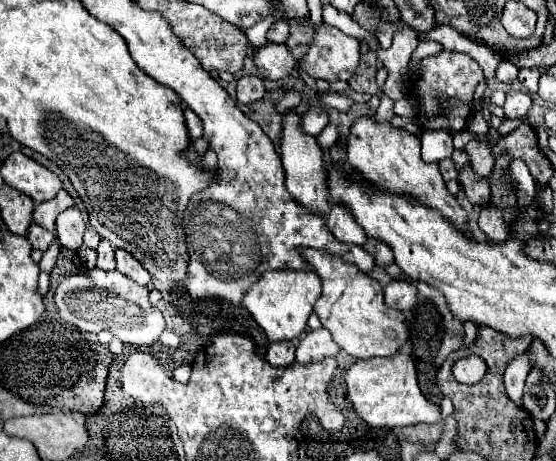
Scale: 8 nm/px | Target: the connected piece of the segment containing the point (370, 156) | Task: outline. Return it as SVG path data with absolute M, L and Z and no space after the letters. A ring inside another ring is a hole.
M360 117L350 127L348 135L348 163L360 171L376 187L390 193L408 193L418 197L428 207L438 209L446 219L450 219L458 229L466 231L466 213L458 205L456 197L448 193L446 183L440 175L438 163L426 163L420 157L420 139L406 129L394 127L392 123L380 123L376 117Z

